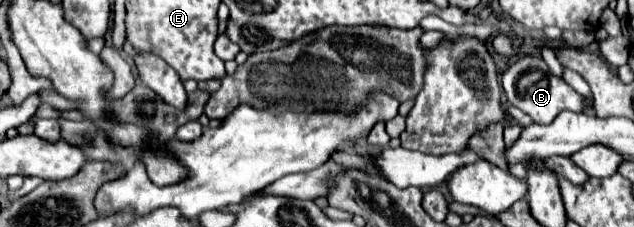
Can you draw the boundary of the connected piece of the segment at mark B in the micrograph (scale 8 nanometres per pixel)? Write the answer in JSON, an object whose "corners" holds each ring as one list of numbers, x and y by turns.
{"corners":[[539,55,521,57,515,65,511,65,503,73,501,83,503,83,503,89,505,89,507,101,513,107,527,113,539,125,549,125,563,109,569,109,569,107,583,109,583,105,585,105,585,109,589,109,585,99,581,99,581,95,577,95,577,91,573,91,573,87,569,87,563,79,551,75,549,67,545,65,545,61]]}

